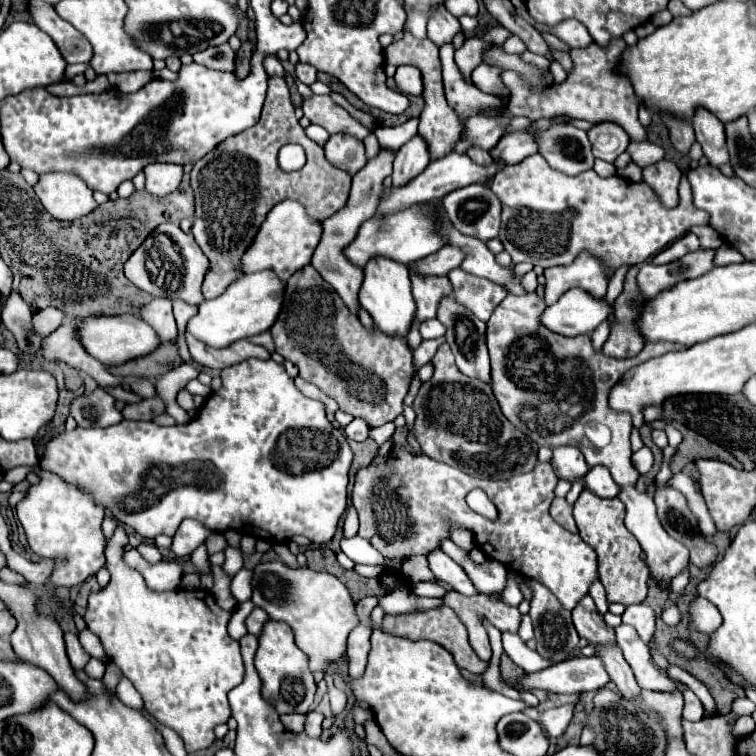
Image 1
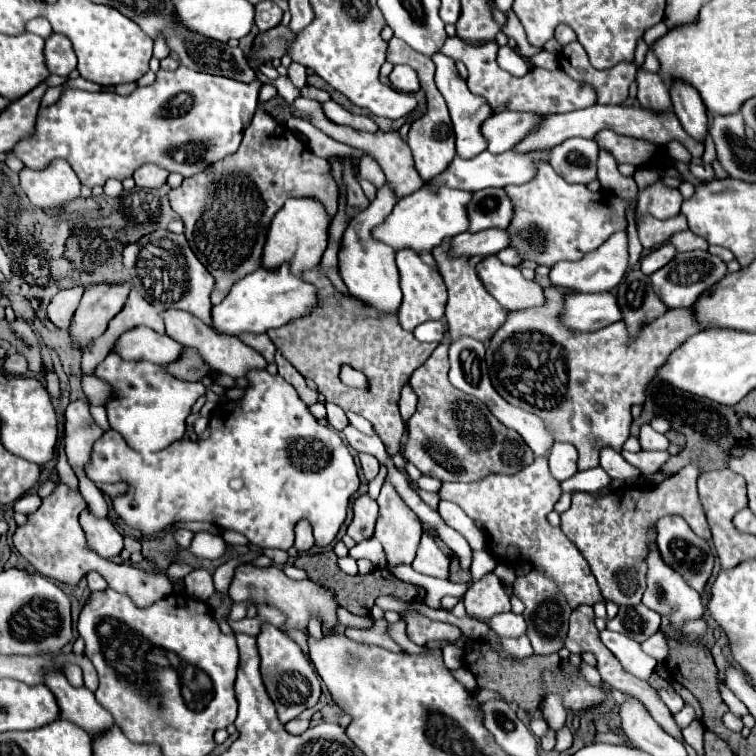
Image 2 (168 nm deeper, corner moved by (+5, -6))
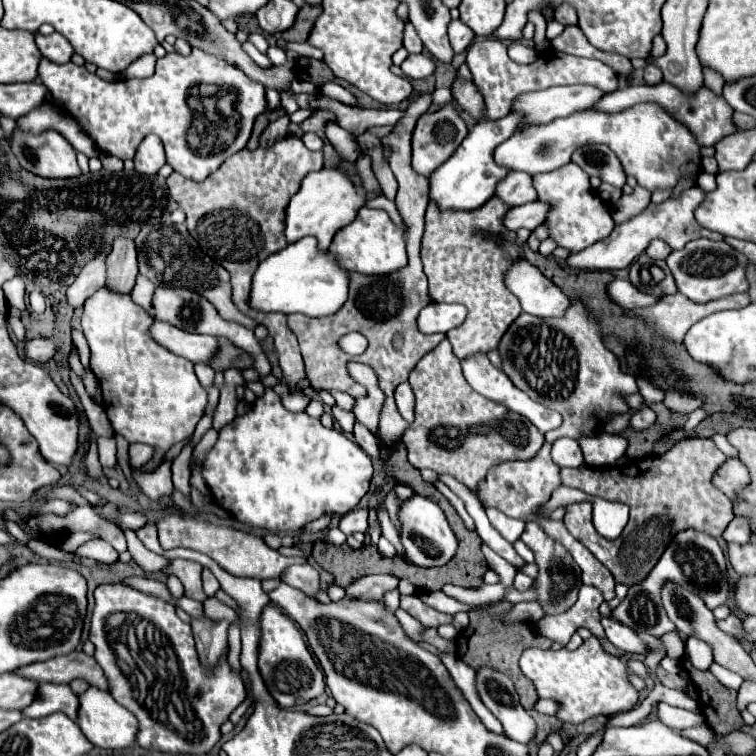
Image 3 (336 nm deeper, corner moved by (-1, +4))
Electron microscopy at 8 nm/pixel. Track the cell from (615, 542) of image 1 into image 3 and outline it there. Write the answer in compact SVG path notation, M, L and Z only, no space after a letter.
M687 437L677 441L663 455L647 455L629 463L627 467L577 467L559 471L561 485L581 489L591 497L621 501L629 505L631 517L619 539L607 541L591 523L591 501L565 505L563 523L567 531L581 541L615 577L627 587L643 581L663 555L665 539L671 541L683 529L699 529L711 537L719 537L733 519L731 501L711 483L719 465L727 457L715 447L711 439Z

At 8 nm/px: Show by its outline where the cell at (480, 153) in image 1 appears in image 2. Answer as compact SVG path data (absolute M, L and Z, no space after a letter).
M443 53L433 55L433 63L437 67L435 71L435 85L441 91L443 99L447 101L449 113L451 113L451 121L453 121L453 129L455 129L455 145L457 145L457 155L463 159L471 159L473 155L479 155L481 151L487 149L487 143L481 135L481 123L485 119L489 119L489 115L493 115L493 109L489 107L489 103L485 103L485 99L473 95L467 89L467 83L459 77L457 69L455 69L455 61L445 57Z

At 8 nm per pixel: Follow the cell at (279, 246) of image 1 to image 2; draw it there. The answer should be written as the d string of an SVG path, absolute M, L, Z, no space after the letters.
M287 199L287 203L277 211L277 215L269 225L263 255L261 255L261 267L267 271L273 271L283 263L289 263L293 275L301 275L307 269L315 269L321 261L323 251L327 249L329 223L331 223L331 217L325 213L319 201Z

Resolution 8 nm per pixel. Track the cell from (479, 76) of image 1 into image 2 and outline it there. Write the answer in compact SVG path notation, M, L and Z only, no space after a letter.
M447 37L441 53L453 59L461 59L469 71L467 87L473 95L481 95L489 103L495 113L499 111L529 111L535 115L549 115L549 113L567 113L575 109L583 109L595 103L595 91L585 85L569 79L561 69L559 71L545 71L545 69L531 69L523 77L513 77L503 71L495 57L497 57L497 41L489 41L483 45L467 45L459 37Z

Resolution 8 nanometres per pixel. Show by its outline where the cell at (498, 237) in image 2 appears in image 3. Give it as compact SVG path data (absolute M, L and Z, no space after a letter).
M533 201L533 203L527 203L527 205L519 205L519 207L513 207L507 215L505 215L505 227L511 229L511 231L517 231L521 227L533 231L535 227L539 227L547 213L549 213L549 205L543 203L543 201Z

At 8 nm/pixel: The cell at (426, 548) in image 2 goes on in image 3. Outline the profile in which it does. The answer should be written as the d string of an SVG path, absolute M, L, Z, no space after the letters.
M411 495L399 507L399 523L401 523L401 545L411 563L415 563L419 567L445 565L455 555L457 539L445 519L445 513L431 499L421 497L421 495Z

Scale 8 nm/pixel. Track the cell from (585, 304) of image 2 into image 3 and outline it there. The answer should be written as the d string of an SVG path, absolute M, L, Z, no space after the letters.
M615 279L613 283L609 283L607 291L609 291L609 297L625 309L647 307L647 305L655 305L655 301L661 301L661 297L639 293L639 289L635 289L635 285L631 285L631 281L625 281L625 279Z

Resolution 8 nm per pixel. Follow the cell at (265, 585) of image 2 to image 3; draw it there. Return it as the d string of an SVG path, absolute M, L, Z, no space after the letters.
M167 515L165 519L157 521L157 531L159 531L159 543L163 549L185 547L185 549L205 553L213 561L217 561L227 573L237 575L237 577L257 577L257 579L281 577L281 571L285 567L289 567L289 557L283 557L281 553L271 551L261 537L249 535L249 533L243 533L243 531L237 531L231 527L195 521L193 517Z

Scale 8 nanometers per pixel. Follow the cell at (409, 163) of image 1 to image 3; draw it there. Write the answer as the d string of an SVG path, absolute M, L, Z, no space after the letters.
M361 207L355 221L349 223L333 237L329 251L335 257L339 257L339 263L345 269L365 273L365 275L387 275L407 265L403 229L397 227L383 209Z

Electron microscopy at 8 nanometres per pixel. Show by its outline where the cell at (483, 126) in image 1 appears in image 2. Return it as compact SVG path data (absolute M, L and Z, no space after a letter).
M515 111L491 115L481 127L481 133L487 139L487 149L493 153L513 149L539 123L539 119L539 115Z

